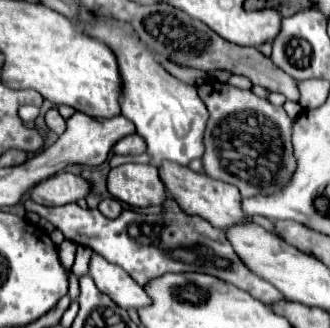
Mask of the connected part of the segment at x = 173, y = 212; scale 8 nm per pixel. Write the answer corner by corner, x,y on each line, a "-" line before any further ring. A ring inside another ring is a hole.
167,196
163,204
161,214
143,216
135,214
131,210
123,210
123,214
115,220
105,218
97,208
81,208
79,204
65,204
65,206
41,206
37,202
27,200
25,208
29,212
39,214
41,218
49,220
55,228
59,228
65,238
73,240
81,246
91,246
97,254
101,254
107,262
121,266
137,284
145,286
153,278
159,278
167,272
203,272
217,276
245,292
249,292
253,298
275,304
285,300
281,292
275,290
275,286
269,286
269,282
263,282
263,278
257,278
257,274
251,274
251,270
237,258
233,246
227,240
227,234
209,222
201,220
201,216
183,214
181,206
173,196

